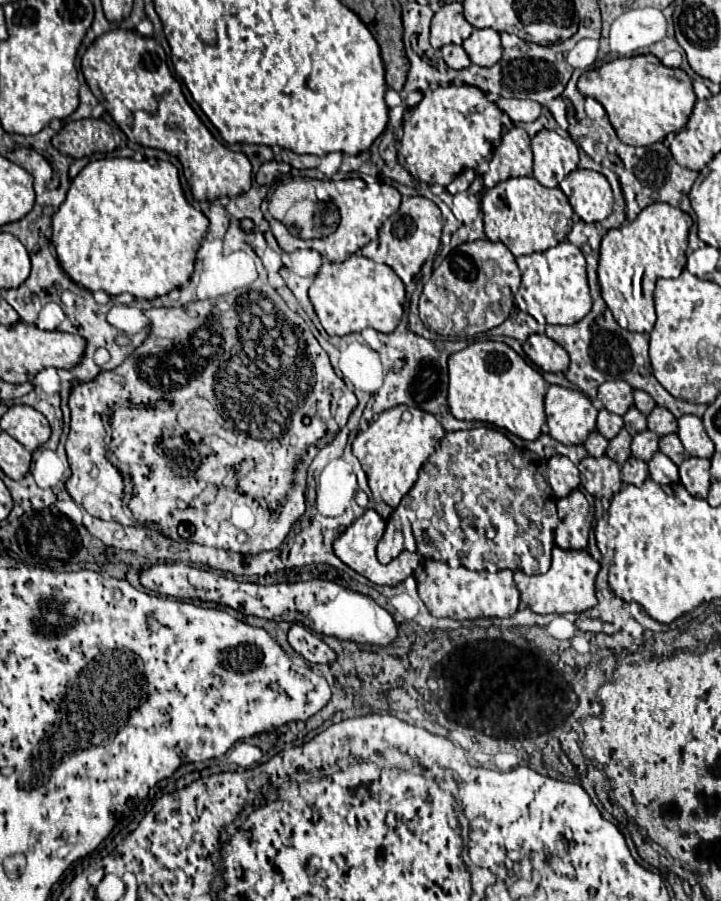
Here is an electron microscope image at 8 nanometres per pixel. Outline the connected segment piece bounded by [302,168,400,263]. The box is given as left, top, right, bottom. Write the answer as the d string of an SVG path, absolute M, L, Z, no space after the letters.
M316 169L305 171L305 178L312 178L312 185L316 187L316 195L322 201L334 201L338 205L340 213L340 225L338 229L322 239L312 239L312 249L316 249L320 255L326 255L326 259L341 263L346 261L352 253L362 249L366 243L374 241L378 237L378 229L382 223L394 215L400 207L400 193L392 187L386 185L377 177L361 174L356 178L343 179L343 174L337 174L337 180L342 181L318 181L323 179L321 171Z

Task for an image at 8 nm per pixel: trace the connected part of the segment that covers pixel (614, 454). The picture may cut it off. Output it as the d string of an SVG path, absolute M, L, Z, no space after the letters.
M622 429L614 439L610 439L606 455L622 465L630 457L630 441L632 441L632 437L628 435L626 429Z

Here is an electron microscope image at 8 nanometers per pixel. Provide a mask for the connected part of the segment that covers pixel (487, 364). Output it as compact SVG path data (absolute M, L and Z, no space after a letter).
M476 341L448 357L448 405L456 419L484 421L534 441L546 421L544 395L548 383L512 347L500 341Z

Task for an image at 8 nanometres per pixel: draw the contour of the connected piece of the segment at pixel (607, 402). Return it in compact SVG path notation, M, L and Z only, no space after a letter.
M606 381L598 387L598 399L610 413L624 415L632 407L634 389L626 381Z

